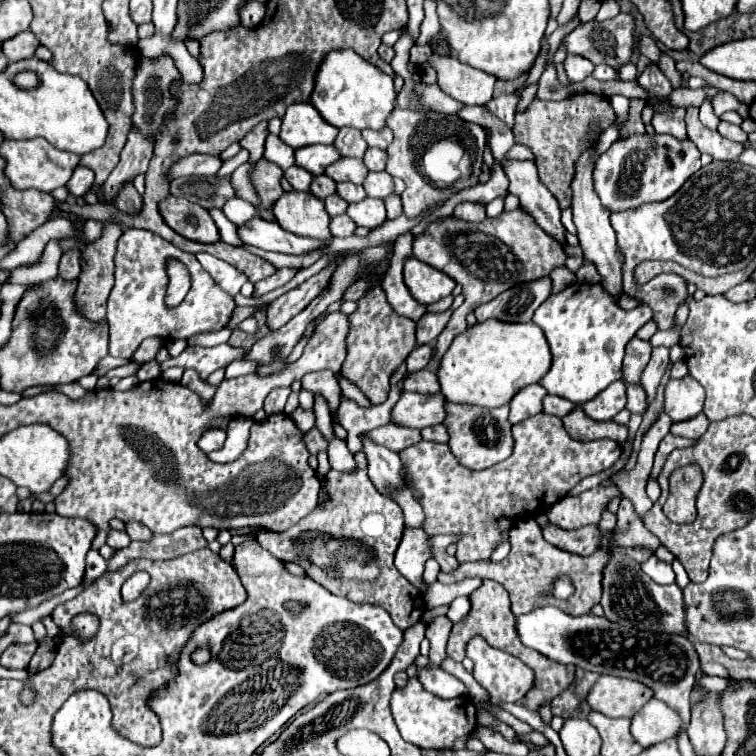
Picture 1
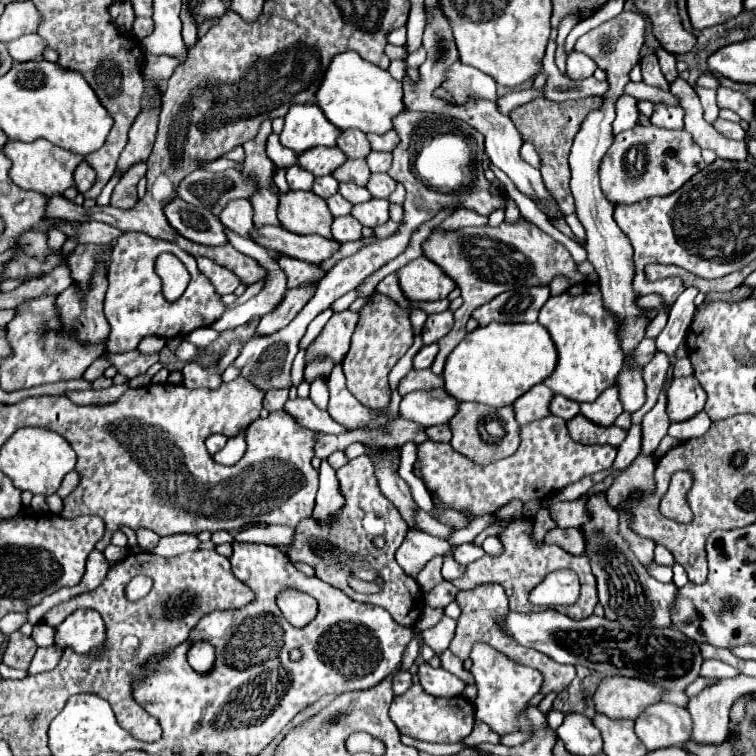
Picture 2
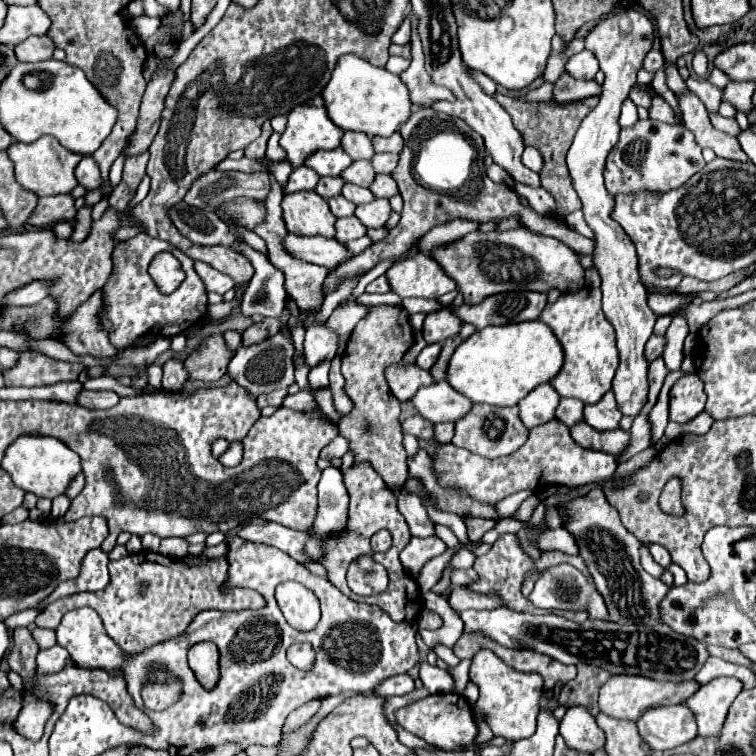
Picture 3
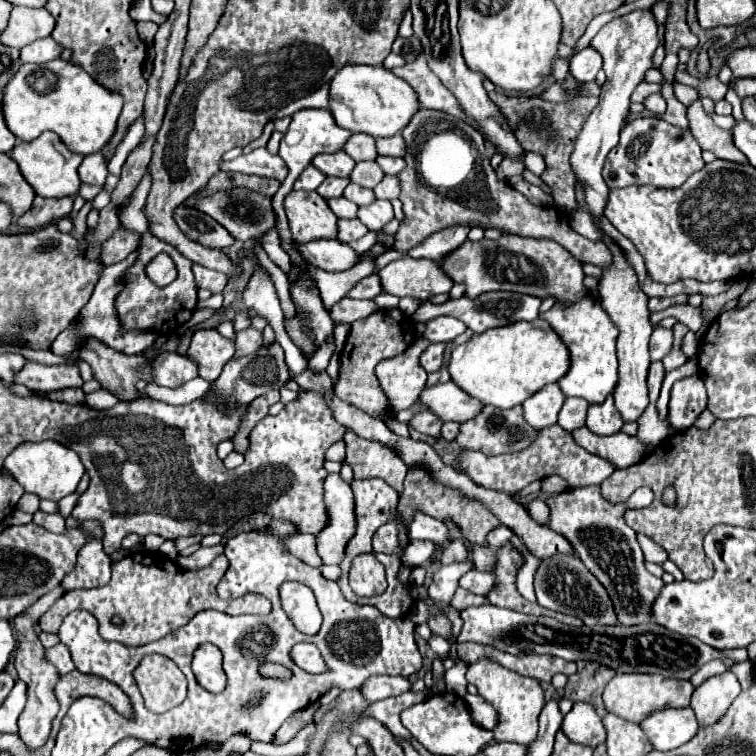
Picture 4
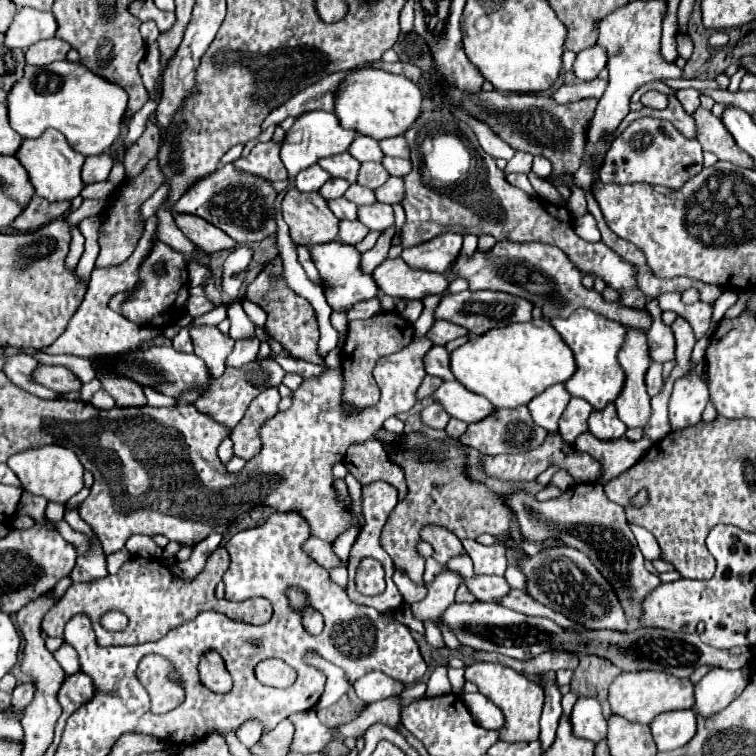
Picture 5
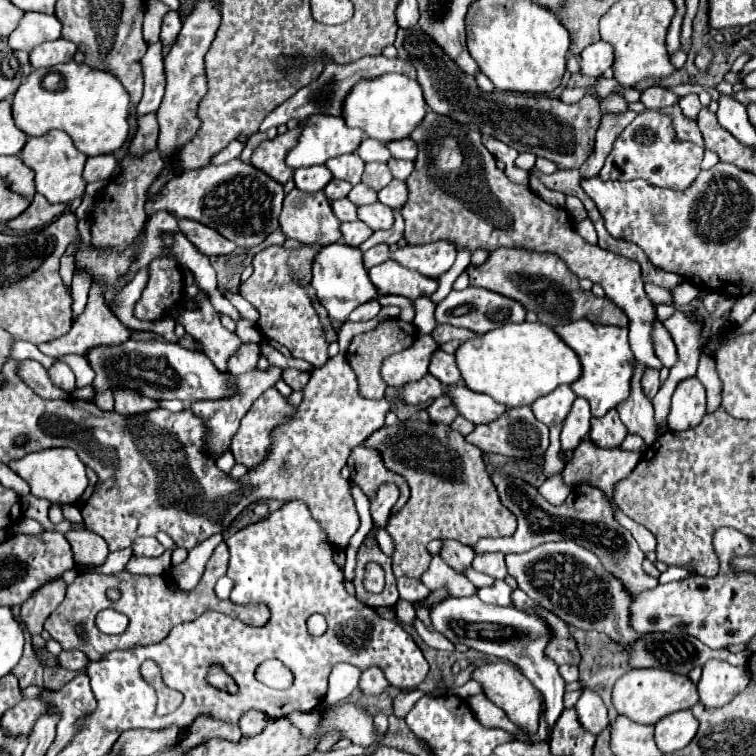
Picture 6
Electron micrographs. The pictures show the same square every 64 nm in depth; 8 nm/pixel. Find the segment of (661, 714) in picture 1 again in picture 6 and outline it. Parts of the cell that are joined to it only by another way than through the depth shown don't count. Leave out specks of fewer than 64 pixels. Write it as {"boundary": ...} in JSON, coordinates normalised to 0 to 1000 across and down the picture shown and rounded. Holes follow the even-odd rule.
{"boundary":[[[915,939],[892,942],[868,958],[868,984],[878,997],[889,997],[910,987],[921,974],[921,966],[923,952],[918,950]]]}

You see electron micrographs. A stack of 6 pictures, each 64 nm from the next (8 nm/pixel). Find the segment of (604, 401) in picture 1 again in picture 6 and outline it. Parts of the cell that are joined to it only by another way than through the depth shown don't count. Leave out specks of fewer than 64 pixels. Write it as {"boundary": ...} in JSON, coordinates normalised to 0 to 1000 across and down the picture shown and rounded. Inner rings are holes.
{"boundary":[[[807,542],[796,553],[783,553],[780,582],[794,593],[820,593],[828,574],[831,571],[828,571],[823,556],[817,553],[815,542]]]}

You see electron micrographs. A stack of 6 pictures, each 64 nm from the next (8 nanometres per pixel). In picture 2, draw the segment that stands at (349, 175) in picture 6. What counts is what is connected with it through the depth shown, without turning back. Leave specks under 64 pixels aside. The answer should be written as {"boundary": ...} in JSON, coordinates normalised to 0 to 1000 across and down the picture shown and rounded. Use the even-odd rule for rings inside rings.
{"boundary":[[[442,193],[442,196],[413,196],[394,209],[394,217],[410,225],[415,233],[434,233],[444,222],[450,222],[450,217],[455,217],[458,212],[460,206],[447,193]]]}

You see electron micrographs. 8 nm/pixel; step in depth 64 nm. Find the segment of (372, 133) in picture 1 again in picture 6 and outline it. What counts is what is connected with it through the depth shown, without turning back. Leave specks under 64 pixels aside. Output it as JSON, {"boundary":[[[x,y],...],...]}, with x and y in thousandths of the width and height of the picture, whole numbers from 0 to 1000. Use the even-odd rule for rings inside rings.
{"boundary":[[[534,183],[534,185],[521,185],[513,190],[516,201],[521,209],[532,209],[532,212],[550,212],[550,204],[553,204],[553,193],[550,188],[545,188],[542,183]]]}

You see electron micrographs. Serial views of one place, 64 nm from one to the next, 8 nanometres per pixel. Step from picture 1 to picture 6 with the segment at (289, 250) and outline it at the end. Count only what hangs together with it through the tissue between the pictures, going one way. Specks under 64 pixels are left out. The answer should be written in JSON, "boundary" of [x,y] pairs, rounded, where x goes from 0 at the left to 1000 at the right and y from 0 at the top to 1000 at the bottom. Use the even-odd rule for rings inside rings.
{"boundary":[[[458,323],[429,325],[415,344],[413,362],[415,362],[415,368],[413,368],[415,389],[418,389],[421,399],[434,410],[434,418],[442,421],[442,423],[455,426],[471,405],[489,399],[500,392],[497,378],[487,370],[487,360],[481,354],[479,333],[474,328],[466,328],[466,325],[458,325]]]}

